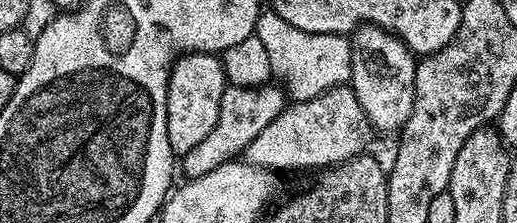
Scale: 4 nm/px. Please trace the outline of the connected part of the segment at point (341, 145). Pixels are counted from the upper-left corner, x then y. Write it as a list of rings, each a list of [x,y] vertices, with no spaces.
[[[343,84],[335,86],[332,89],[328,89],[324,93],[320,93],[314,98],[310,98],[308,101],[289,103],[284,108],[283,112],[281,112],[278,117],[275,117],[274,120],[272,120],[270,124],[268,124],[266,128],[264,128],[262,132],[260,132],[258,136],[256,136],[254,140],[251,141],[250,145],[248,145],[247,149],[245,150],[244,156],[245,159],[253,166],[261,166],[264,169],[271,169],[276,172],[281,172],[280,170],[292,170],[300,166],[304,168],[310,168],[312,166],[329,165],[328,167],[331,167],[343,165],[345,162],[351,161],[353,158],[357,158],[361,154],[365,153],[365,151],[369,149],[368,144],[371,142],[374,134],[376,135],[374,124],[354,94],[353,88],[349,85]]]

